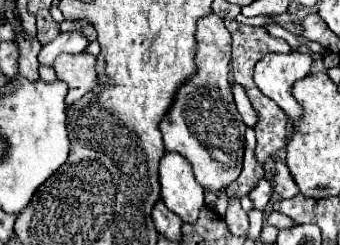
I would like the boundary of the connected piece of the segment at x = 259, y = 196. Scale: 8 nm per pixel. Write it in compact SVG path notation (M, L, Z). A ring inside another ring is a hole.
M262 177L256 187L249 193L252 203L256 209L264 209L266 203L270 201L271 195L273 193L273 187L271 182L269 182L265 177Z

